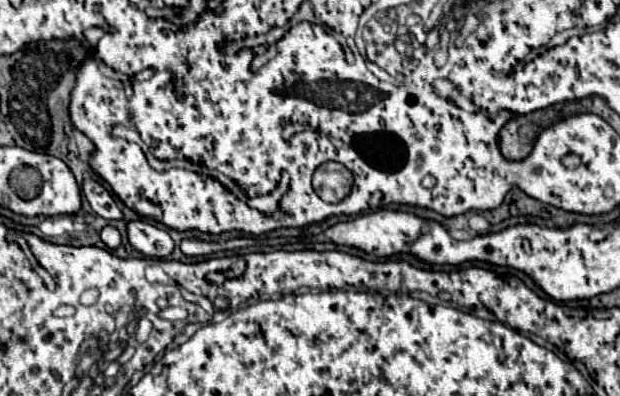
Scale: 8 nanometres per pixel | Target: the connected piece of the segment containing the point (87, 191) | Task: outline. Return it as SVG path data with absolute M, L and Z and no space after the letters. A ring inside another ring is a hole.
M85 180L83 182L83 194L87 196L91 208L95 210L95 214L99 214L105 220L119 220L119 208L115 204L115 200L111 198L111 194L97 182L93 180Z

